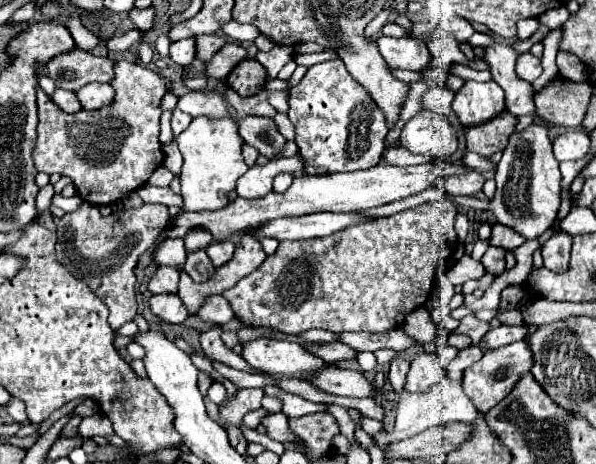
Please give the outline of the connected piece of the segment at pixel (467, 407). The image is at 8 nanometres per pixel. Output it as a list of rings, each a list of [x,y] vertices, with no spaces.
[[[442,378],[434,390],[430,390],[428,394],[408,394],[408,392],[402,392],[400,396],[400,402],[398,402],[398,416],[396,416],[396,424],[394,424],[394,430],[392,432],[382,431],[377,433],[372,440],[376,446],[386,446],[390,442],[398,442],[398,440],[404,440],[404,438],[410,438],[418,432],[424,432],[432,426],[440,426],[440,424],[448,424],[448,422],[454,422],[454,420],[460,420],[460,422],[472,422],[476,418],[478,410],[472,406],[472,400],[464,394],[462,390],[462,382],[456,380],[448,380],[448,378]]]

